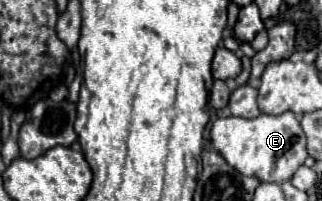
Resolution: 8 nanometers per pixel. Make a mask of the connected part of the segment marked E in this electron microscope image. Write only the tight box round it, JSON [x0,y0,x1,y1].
[211,112,305,184]

